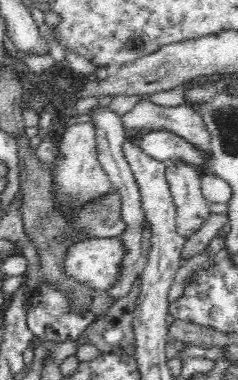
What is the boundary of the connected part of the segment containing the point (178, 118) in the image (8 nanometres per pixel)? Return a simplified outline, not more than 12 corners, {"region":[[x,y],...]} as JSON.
{"region":[[143,98],[122,116],[127,137],[163,129],[208,156],[211,134],[187,103]]}

